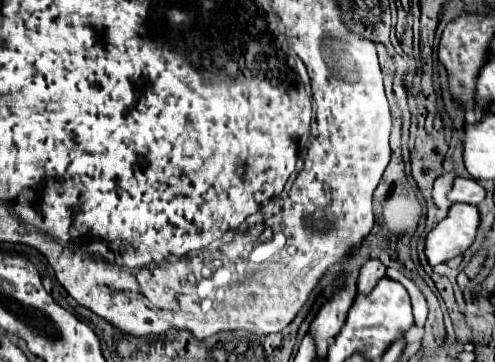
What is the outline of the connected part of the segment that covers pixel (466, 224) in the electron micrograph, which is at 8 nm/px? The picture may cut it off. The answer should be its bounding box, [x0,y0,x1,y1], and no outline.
[425,204,479,266]

